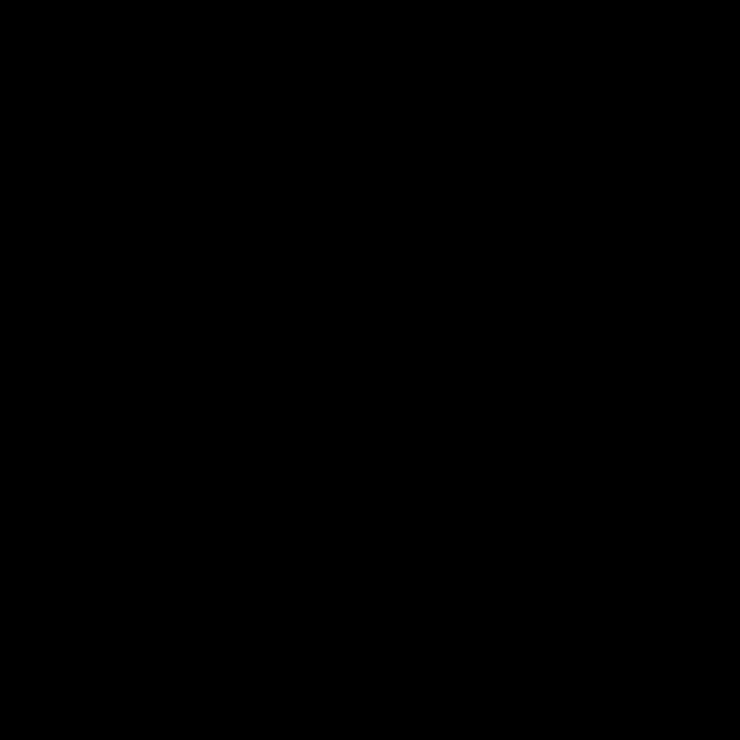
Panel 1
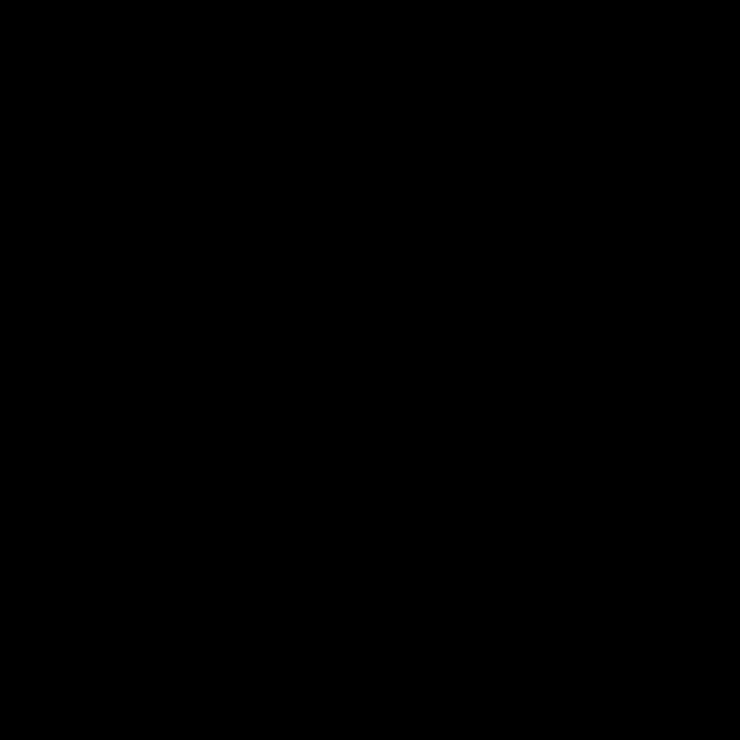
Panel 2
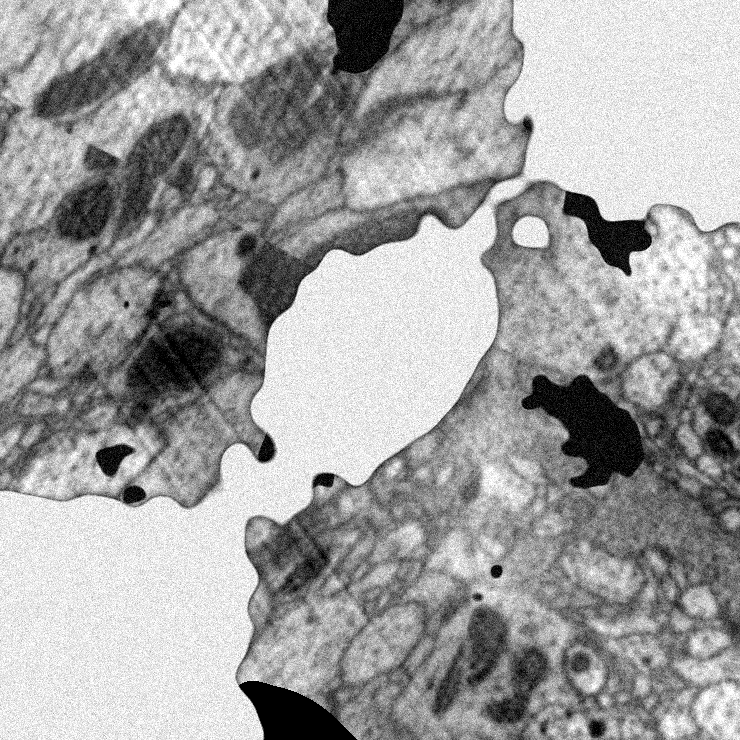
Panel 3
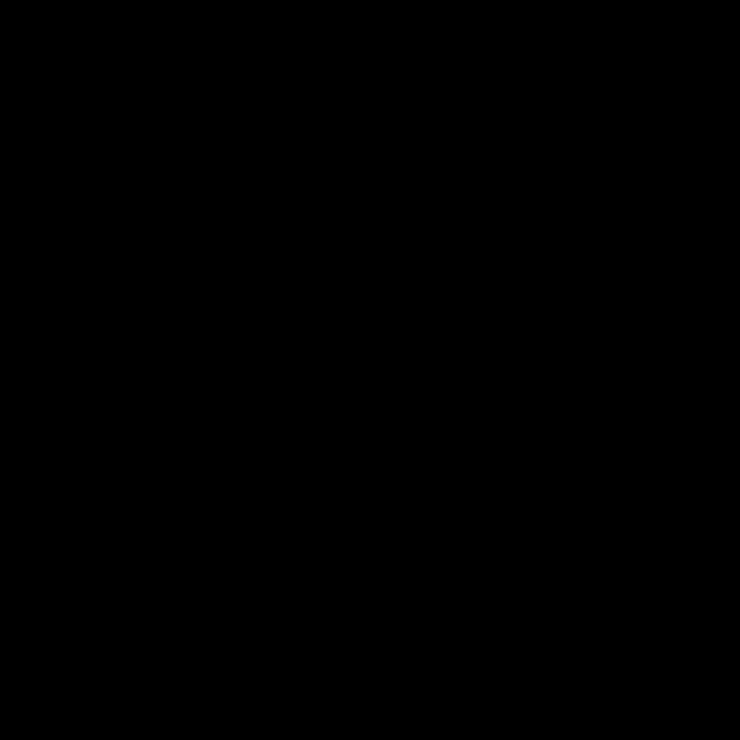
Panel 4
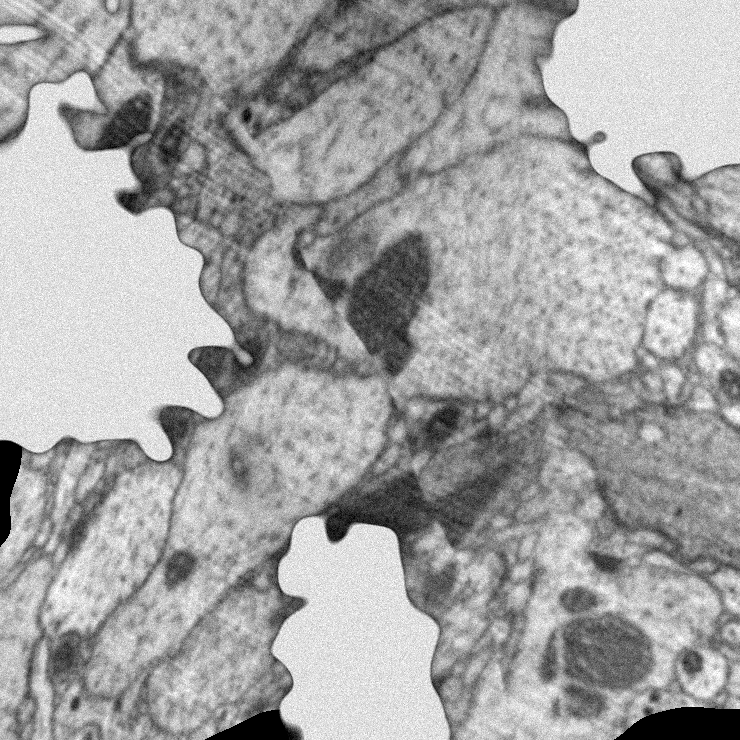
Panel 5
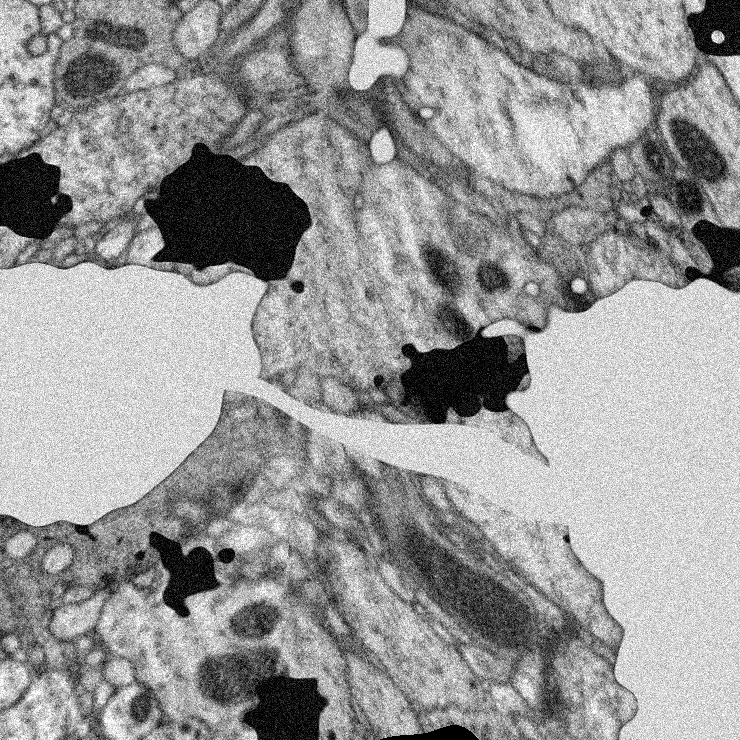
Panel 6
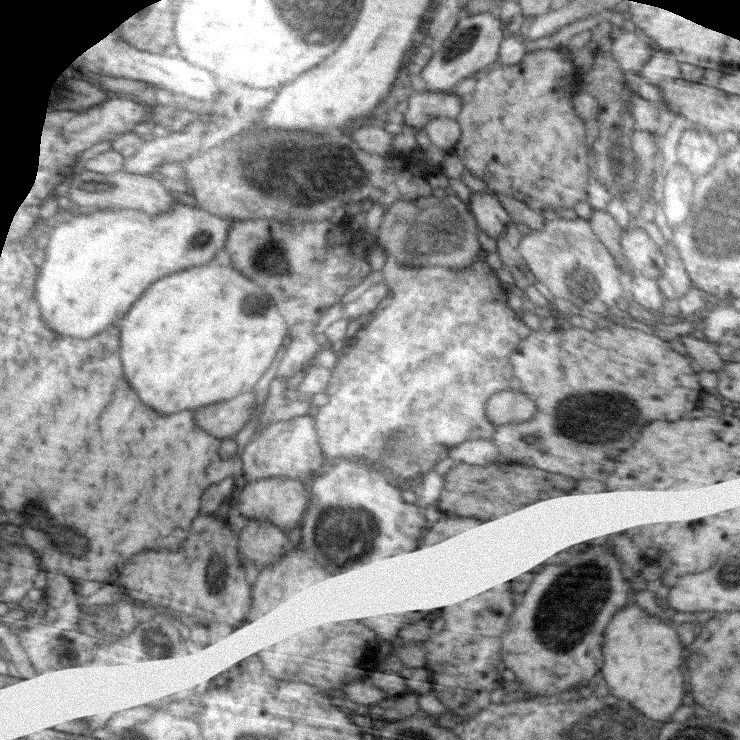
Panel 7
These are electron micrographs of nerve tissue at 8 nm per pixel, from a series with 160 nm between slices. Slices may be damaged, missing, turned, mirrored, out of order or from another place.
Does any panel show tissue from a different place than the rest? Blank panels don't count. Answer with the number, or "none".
7

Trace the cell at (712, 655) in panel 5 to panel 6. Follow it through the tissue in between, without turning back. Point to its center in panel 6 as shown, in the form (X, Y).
(131, 712)

